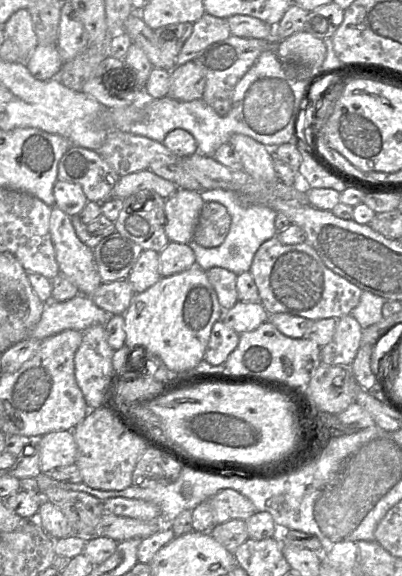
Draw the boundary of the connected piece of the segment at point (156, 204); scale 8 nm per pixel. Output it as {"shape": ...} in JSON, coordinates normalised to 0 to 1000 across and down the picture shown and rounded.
{"shape":[[[356,330],[336,337],[351,347],[331,361],[308,359],[284,384],[286,399],[343,424],[356,436],[398,438],[420,422],[410,405],[410,345],[383,332]]]}

